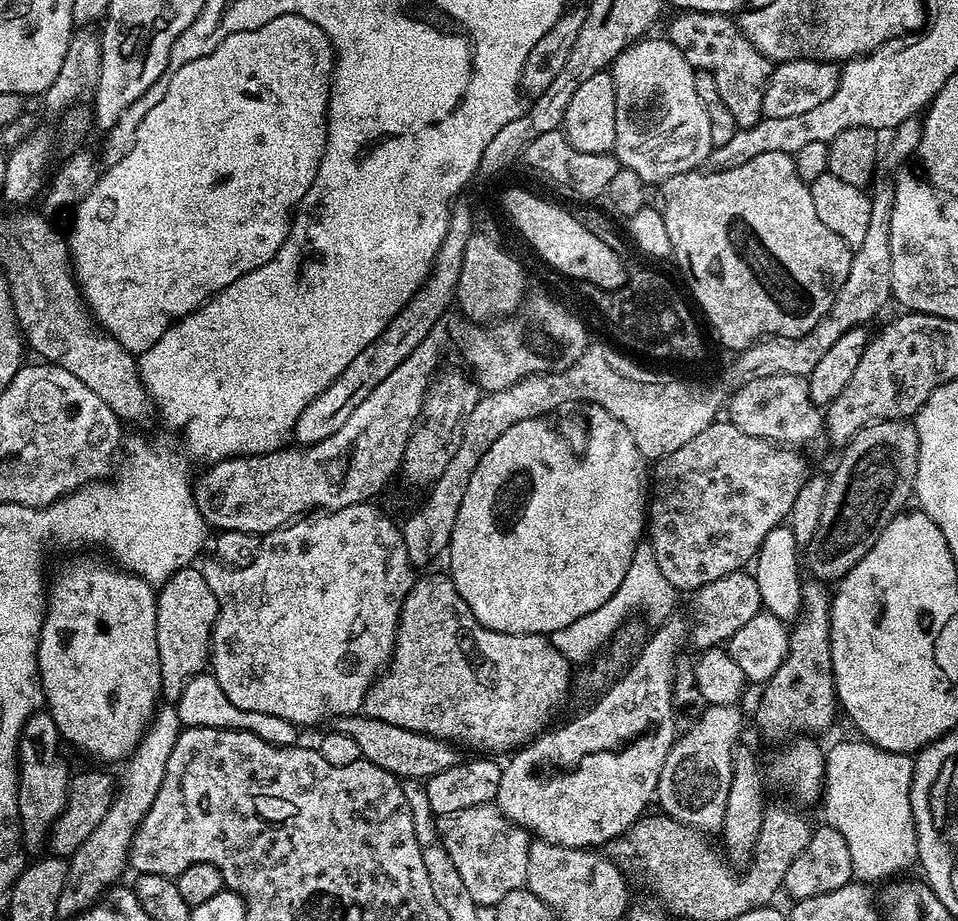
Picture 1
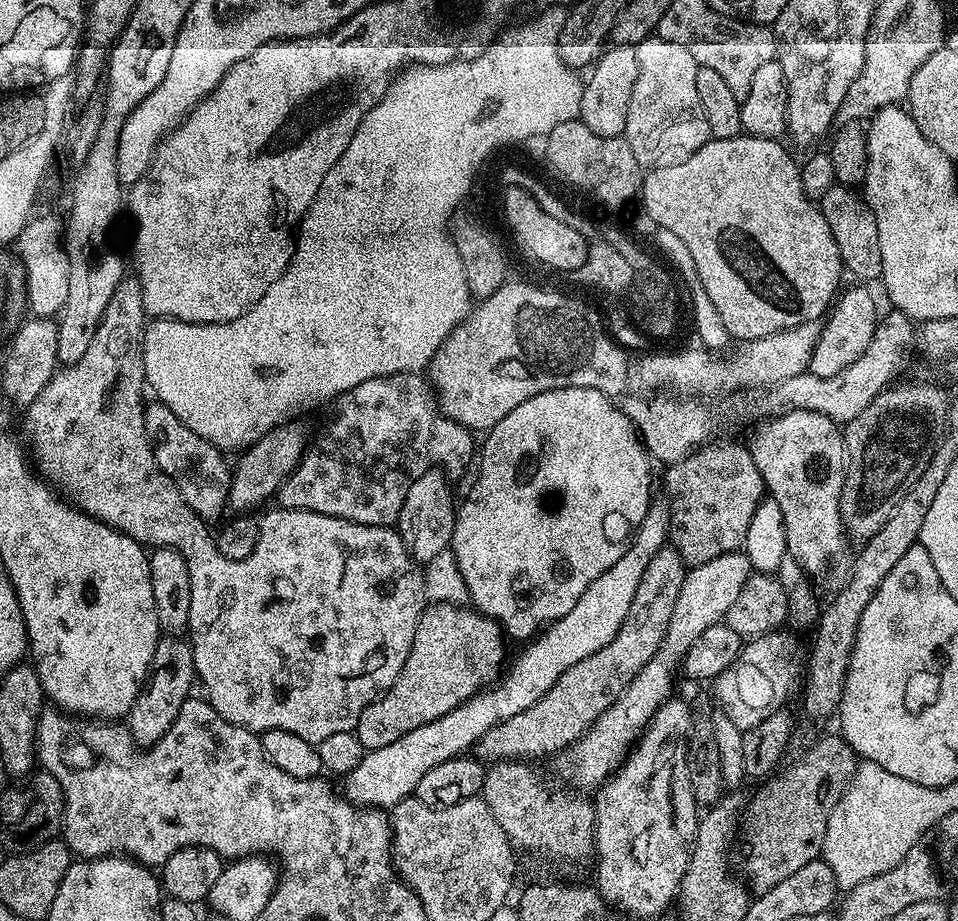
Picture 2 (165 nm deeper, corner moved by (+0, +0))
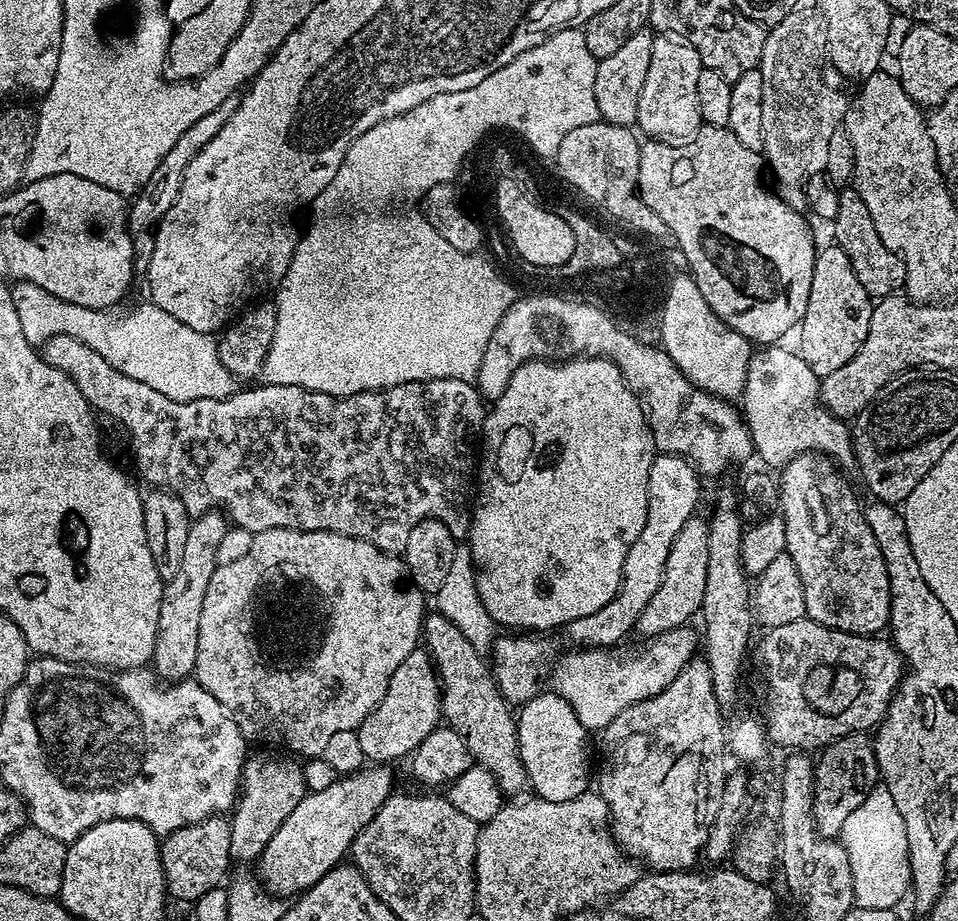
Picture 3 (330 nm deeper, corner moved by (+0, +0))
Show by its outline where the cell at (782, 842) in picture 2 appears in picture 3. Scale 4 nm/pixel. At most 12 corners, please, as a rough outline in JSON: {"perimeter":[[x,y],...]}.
{"perimeter":[[852,732],[815,757],[812,814],[823,836],[877,787],[876,749]]}

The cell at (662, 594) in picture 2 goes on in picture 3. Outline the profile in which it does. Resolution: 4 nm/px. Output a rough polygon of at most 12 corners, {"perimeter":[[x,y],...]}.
{"perimeter":[[700,514],[678,530],[636,622],[644,638],[700,612],[710,555]]}

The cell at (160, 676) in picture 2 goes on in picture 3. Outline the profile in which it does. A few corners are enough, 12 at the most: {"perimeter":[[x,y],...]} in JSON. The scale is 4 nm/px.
{"perimeter":[[195,517],[182,563],[164,581],[150,661],[164,682],[187,680],[198,622],[230,521]]}

